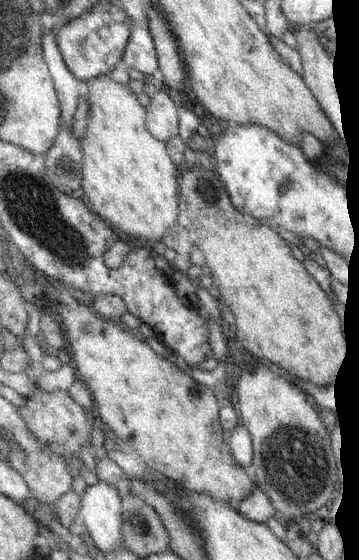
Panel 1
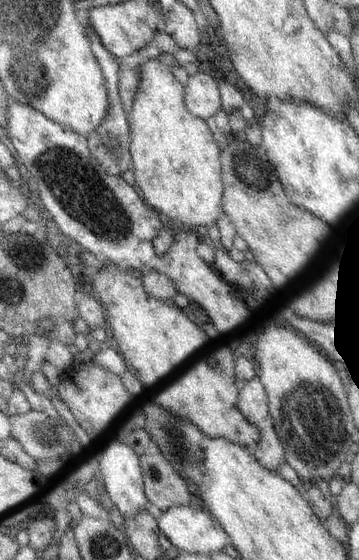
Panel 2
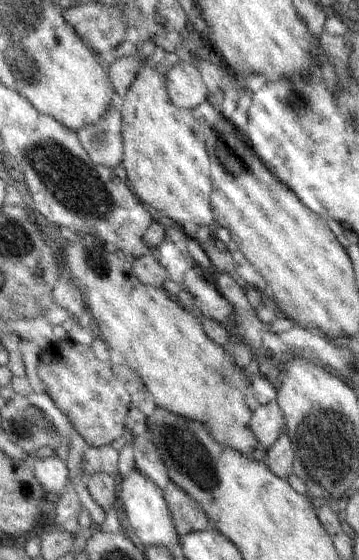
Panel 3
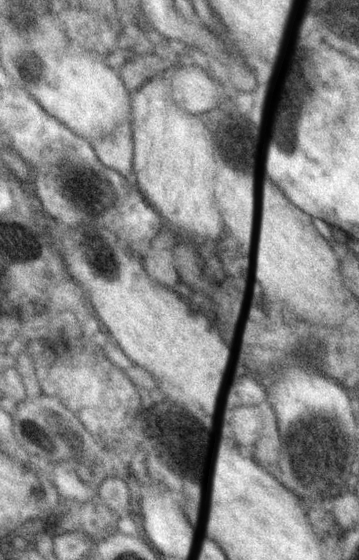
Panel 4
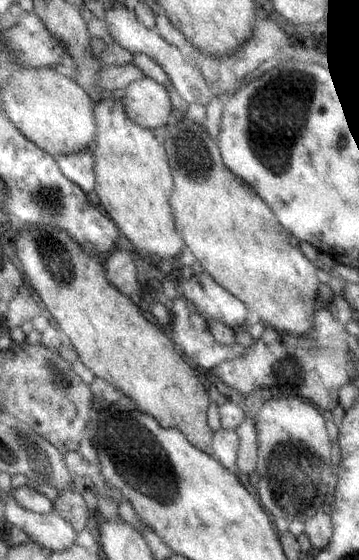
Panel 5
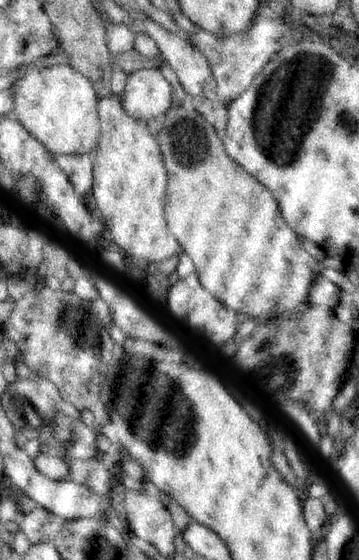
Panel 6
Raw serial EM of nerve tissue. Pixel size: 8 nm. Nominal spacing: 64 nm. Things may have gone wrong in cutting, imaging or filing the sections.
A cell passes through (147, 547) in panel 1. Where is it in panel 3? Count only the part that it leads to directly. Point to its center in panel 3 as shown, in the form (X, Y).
(187, 516)

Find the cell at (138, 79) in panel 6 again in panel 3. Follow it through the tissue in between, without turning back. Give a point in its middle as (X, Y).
(186, 89)

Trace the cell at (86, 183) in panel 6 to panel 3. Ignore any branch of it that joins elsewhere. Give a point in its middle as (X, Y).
(101, 140)

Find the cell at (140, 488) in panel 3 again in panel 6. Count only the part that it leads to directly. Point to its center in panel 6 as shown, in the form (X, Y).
(152, 524)

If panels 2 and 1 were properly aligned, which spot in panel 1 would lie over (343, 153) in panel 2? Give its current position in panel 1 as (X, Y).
(284, 159)

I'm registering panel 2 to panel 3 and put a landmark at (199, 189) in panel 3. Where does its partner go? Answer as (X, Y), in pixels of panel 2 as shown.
(207, 197)

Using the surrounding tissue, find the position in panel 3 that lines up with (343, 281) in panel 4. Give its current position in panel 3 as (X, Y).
(352, 283)

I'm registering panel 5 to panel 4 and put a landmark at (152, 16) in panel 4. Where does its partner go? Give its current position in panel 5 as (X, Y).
(116, 29)

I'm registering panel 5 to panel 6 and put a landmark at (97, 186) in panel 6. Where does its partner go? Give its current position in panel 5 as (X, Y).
(99, 191)

